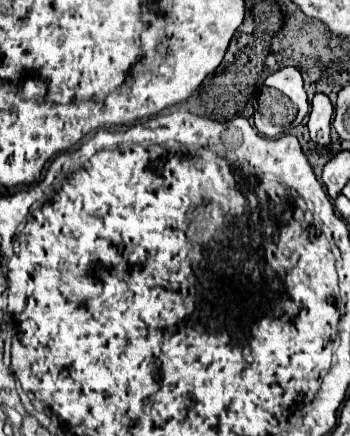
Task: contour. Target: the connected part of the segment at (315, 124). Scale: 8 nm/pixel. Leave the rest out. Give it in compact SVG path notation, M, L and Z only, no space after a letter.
M316 94L312 100L312 110L308 118L310 138L320 146L330 146L330 124L332 124L332 104L326 94Z

